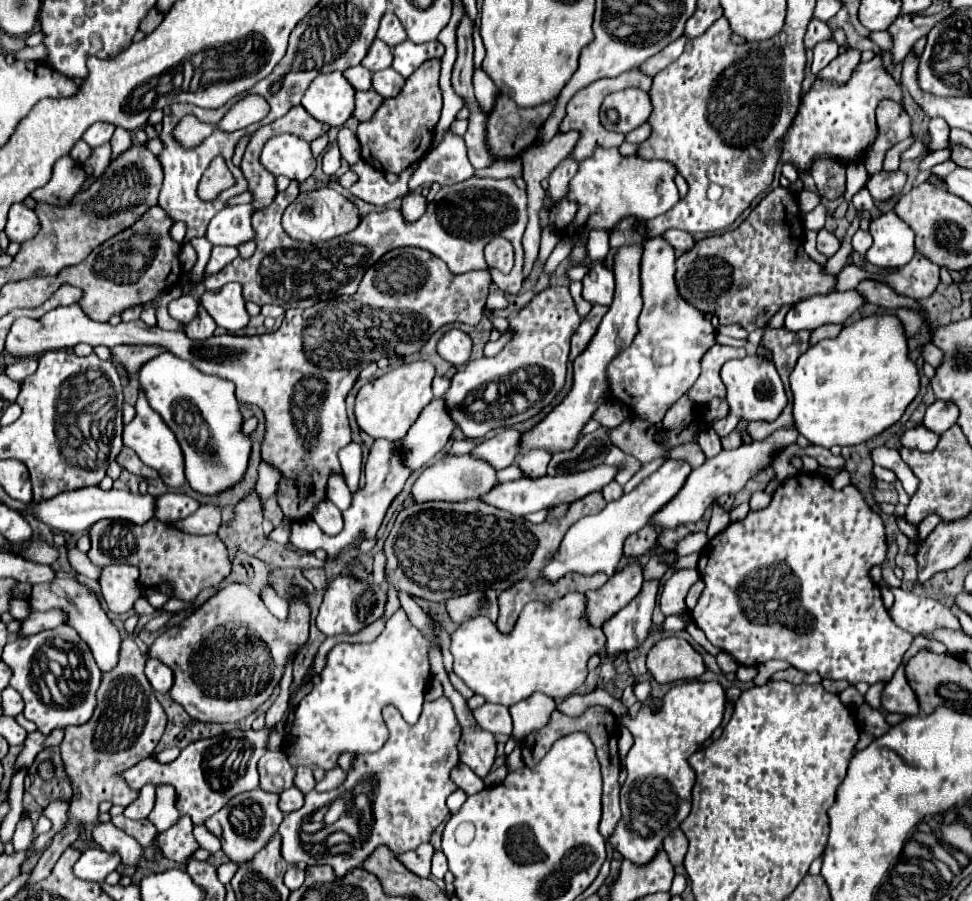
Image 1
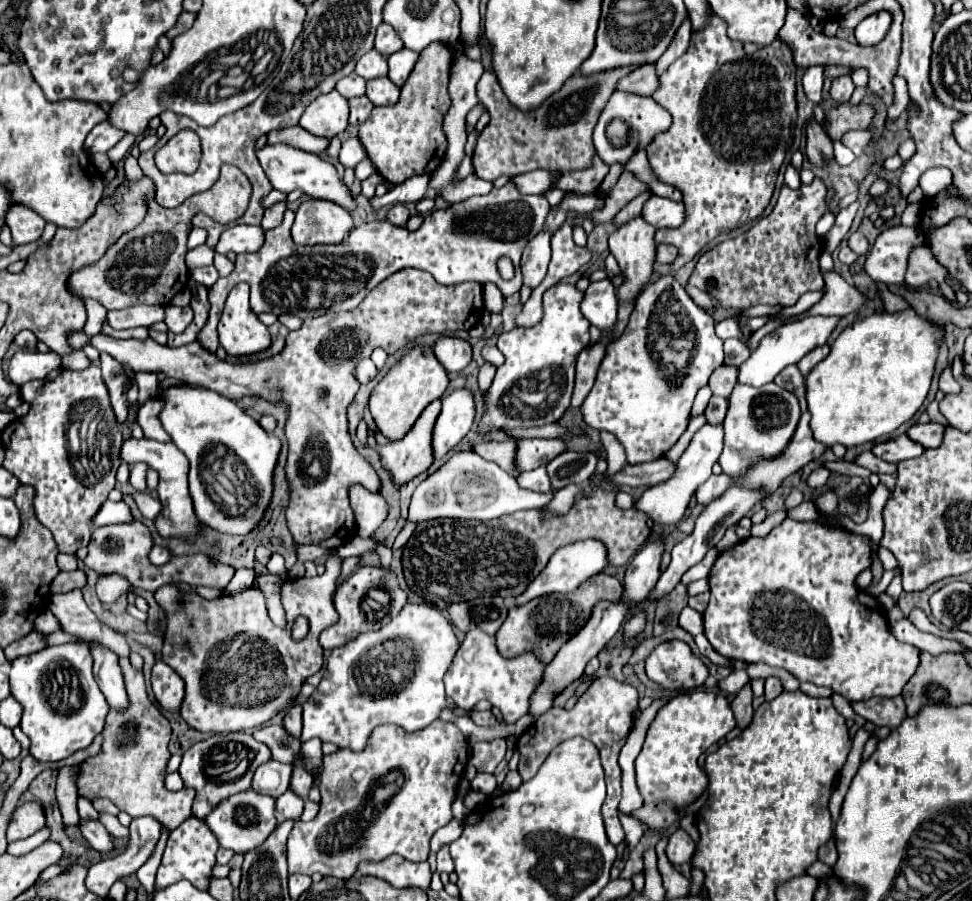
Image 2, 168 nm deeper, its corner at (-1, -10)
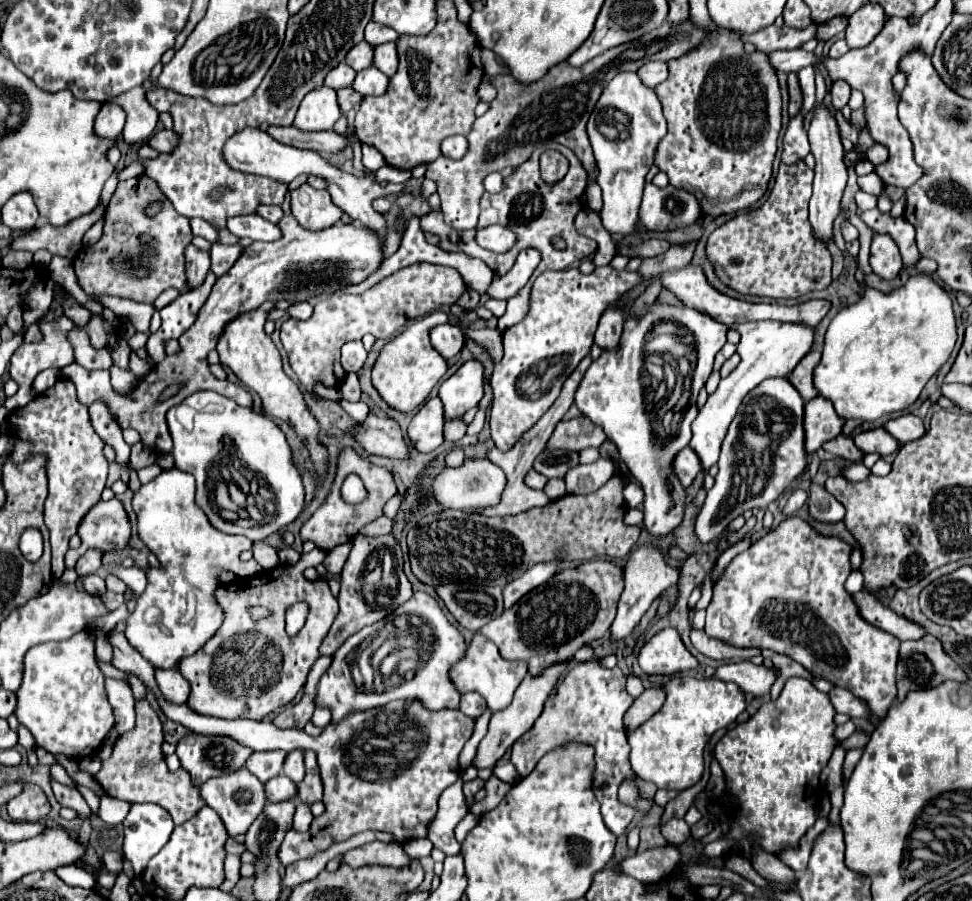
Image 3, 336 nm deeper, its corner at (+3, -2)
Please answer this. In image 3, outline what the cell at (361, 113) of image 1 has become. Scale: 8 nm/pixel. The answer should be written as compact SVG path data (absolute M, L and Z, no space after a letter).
M351 88L337 90L337 98L339 98L339 106L341 106L343 114L347 114L355 104L361 102L361 96L355 90L351 90Z

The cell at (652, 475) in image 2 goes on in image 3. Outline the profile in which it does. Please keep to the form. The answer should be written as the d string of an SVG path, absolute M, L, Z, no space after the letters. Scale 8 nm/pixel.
M683 448L675 458L673 458L673 474L679 478L681 486L687 488L693 478L697 476L697 472L701 470L699 466L699 460L695 458L695 452L691 448Z

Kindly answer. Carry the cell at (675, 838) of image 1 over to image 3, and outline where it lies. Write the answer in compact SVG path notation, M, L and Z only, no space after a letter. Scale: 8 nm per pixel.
M673 818L665 826L661 826L661 834L667 840L667 844L673 844L673 846L681 846L691 836L685 820L677 820L677 818Z

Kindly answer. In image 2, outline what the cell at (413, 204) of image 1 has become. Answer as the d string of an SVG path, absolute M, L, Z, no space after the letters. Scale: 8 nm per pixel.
M395 204L395 206L391 206L389 212L387 212L389 222L393 222L395 226L405 226L407 220L409 220L409 216L411 216L411 214L409 214L407 204Z

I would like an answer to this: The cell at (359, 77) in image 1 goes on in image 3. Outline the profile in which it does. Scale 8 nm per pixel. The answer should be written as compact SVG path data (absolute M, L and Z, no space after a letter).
M341 62L339 66L335 66L335 68L327 74L325 84L327 84L329 88L333 88L333 90L347 88L347 86L351 86L351 84L353 84L355 76L357 76L357 72L355 72L355 70L351 70L351 66L347 66L345 62Z

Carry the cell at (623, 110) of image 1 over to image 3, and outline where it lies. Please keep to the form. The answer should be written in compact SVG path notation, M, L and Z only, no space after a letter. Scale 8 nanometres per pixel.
M633 72L617 74L603 90L591 118L587 134L597 160L597 184L603 190L601 220L609 234L635 236L641 228L639 204L645 186L645 174L653 166L653 154L659 140L667 134L667 120L655 90L643 86Z

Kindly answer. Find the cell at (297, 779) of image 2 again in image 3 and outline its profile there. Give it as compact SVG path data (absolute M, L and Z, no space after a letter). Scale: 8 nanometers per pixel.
M295 750L287 754L287 762L283 766L283 774L291 778L295 784L299 784L305 776L305 764L303 764L303 750Z

